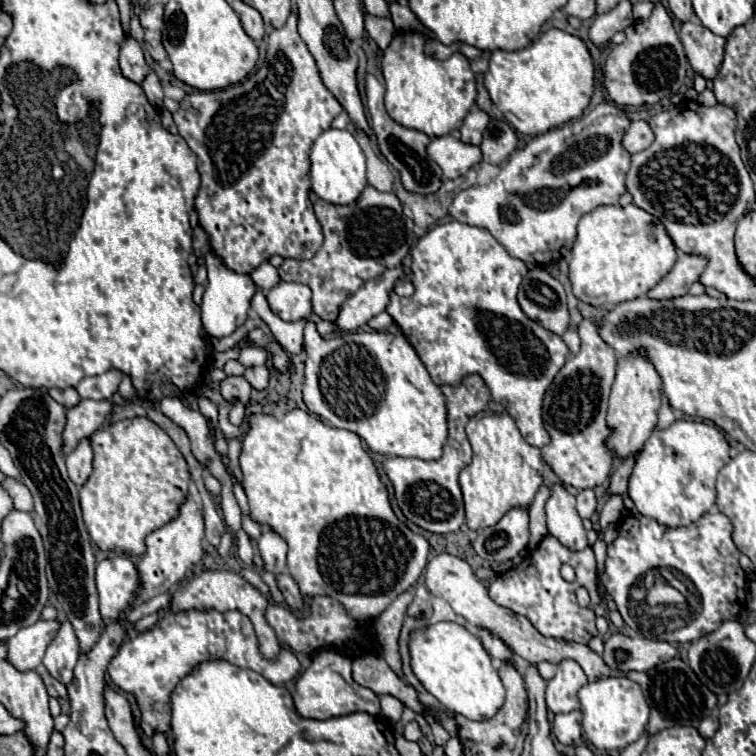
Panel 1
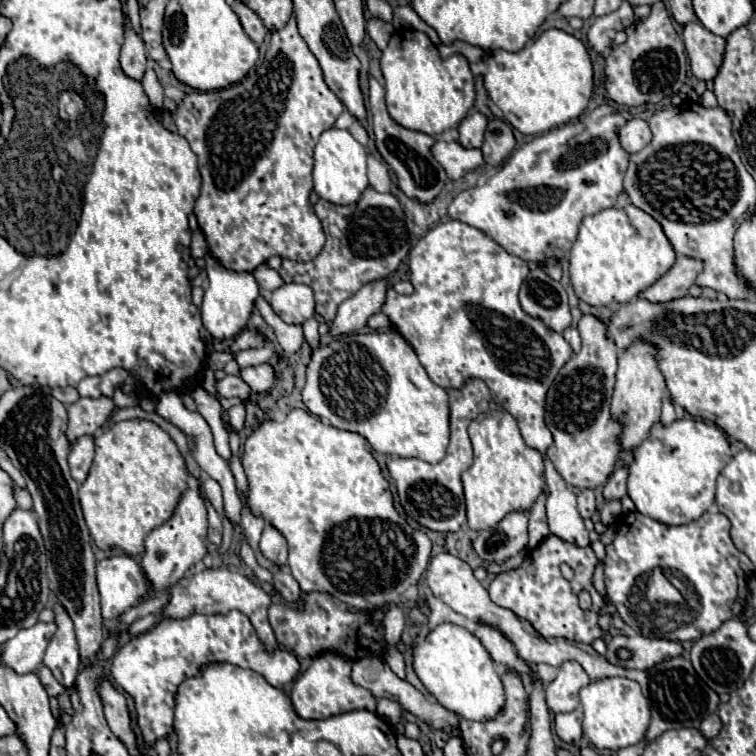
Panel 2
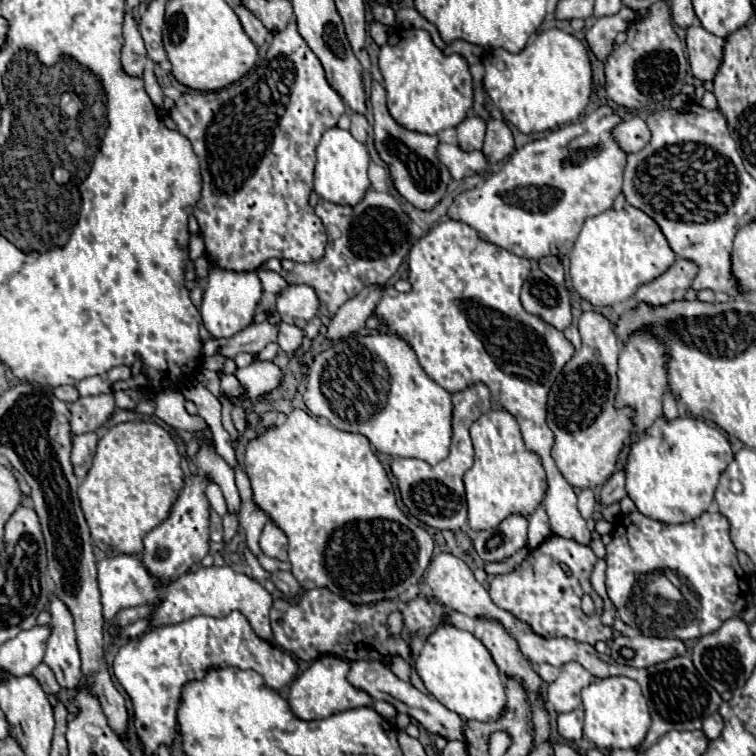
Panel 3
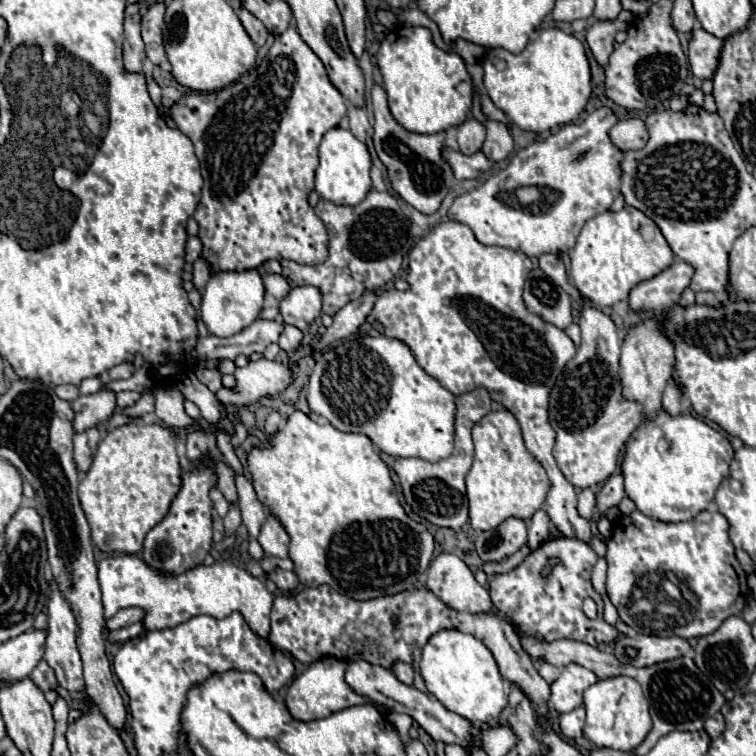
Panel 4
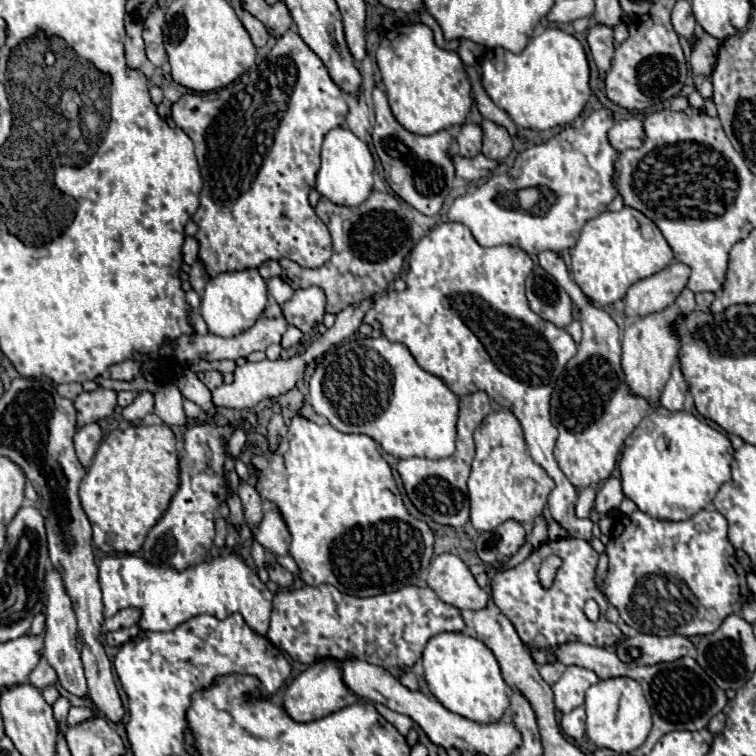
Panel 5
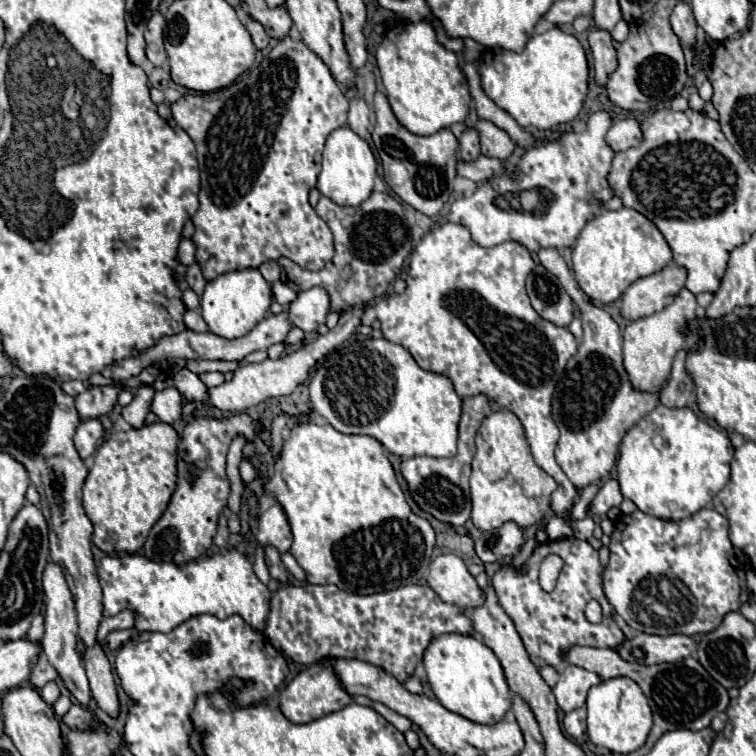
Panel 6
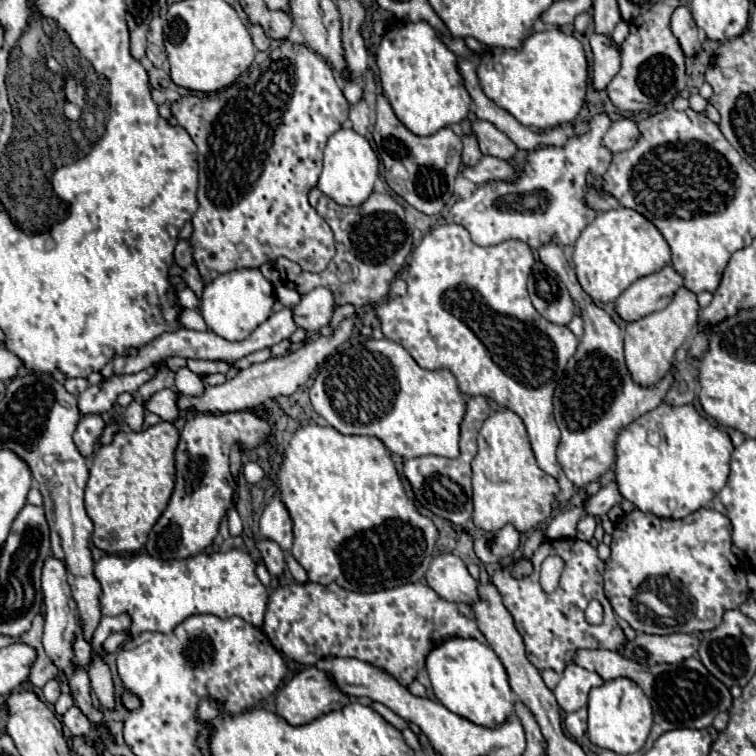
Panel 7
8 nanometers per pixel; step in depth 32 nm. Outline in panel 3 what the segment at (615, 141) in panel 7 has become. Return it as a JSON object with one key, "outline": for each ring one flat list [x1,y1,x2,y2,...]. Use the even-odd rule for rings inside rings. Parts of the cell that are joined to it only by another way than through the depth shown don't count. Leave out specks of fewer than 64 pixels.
{"outline":[[634,116,634,118,630,118,630,120,622,122,622,124,618,124,614,128,614,136,616,136,616,140,618,140,618,144,620,144,620,148,624,152,638,152,650,140,648,126,638,116]]}

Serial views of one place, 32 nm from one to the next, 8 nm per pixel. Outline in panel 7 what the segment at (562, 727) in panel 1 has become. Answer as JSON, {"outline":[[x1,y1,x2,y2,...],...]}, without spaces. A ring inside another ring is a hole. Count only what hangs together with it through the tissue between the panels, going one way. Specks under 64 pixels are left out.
{"outline":[[580,708,580,710,576,710,576,712,566,714,564,726,566,726,566,730,570,732,570,736,574,736,576,740,582,738,582,736,586,734,586,708]]}

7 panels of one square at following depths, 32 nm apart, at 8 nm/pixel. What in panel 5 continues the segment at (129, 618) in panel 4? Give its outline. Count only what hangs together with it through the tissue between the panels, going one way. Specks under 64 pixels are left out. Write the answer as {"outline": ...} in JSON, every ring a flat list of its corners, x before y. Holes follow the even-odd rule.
{"outline":[[124,608,118,614,114,614,112,618,104,620,102,632,112,632,112,630,120,630,120,628,128,628,132,624,136,624,140,620,140,610,138,608]]}

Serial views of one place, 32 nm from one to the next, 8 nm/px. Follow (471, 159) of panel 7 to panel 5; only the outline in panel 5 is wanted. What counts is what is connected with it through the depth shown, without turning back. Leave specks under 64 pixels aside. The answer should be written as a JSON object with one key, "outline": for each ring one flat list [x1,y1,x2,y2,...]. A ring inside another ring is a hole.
{"outline":[[464,124,458,138,458,154,466,158,474,158,482,146,482,128,480,124]]}

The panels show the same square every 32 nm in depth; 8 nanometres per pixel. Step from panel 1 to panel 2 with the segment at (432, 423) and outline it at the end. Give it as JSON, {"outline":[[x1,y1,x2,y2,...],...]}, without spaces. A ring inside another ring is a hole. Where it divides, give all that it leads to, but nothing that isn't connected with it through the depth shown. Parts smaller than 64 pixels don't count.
{"outline":[[314,318,304,322,304,338,312,350,306,368,306,386,302,398,306,408,326,418,332,426,348,432,356,432,368,440,372,450,400,458,420,458,424,462,440,462,446,454,450,436,450,410,448,394,436,386,420,364,414,348,398,332,374,332,374,334,348,334,320,346,318,322]]}

